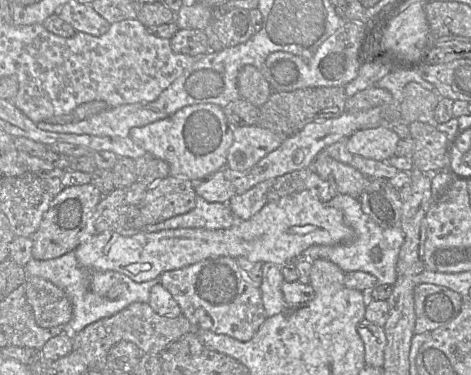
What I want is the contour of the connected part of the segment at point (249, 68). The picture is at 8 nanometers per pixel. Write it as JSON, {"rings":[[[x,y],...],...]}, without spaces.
{"rings":[[[246,65],[239,71],[237,85],[240,97],[258,108],[273,92],[262,73],[252,65]]]}

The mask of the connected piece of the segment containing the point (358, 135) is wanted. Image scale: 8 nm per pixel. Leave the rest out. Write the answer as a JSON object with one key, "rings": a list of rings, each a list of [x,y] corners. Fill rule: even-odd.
{"rings":[[[378,126],[355,131],[347,138],[346,147],[352,154],[386,161],[394,156],[399,140],[391,128]]]}

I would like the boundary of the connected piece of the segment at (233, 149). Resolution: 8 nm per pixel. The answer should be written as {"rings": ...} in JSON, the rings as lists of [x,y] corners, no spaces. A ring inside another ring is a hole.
{"rings":[[[258,124],[234,127],[226,165],[236,171],[248,170],[281,143],[277,134]]]}

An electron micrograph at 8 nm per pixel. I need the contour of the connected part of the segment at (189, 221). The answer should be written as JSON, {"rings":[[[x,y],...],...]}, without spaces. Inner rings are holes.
{"rings":[[[196,195],[195,207],[191,211],[156,224],[145,225],[142,230],[146,232],[179,228],[204,228],[216,230],[229,228],[237,220],[238,219],[228,207],[228,204],[208,202],[204,198]]]}

